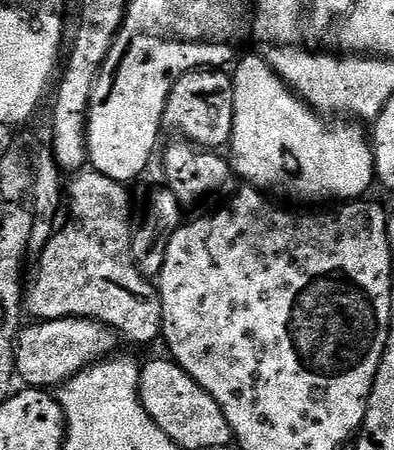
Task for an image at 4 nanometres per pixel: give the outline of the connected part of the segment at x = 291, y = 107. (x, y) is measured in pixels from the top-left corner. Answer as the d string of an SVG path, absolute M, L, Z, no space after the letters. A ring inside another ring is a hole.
M245 54L237 60L236 66L233 68L235 71L232 71L234 81L234 128L232 129L232 137L228 144L228 158L231 167L234 168L235 176L237 176L239 180L245 181L247 184L253 185L259 189L275 187L276 190L283 191L284 194L291 195L294 199L307 199L310 203L316 202L317 199L338 199L337 201L361 200L363 196L365 196L362 194L364 194L373 183L376 183L374 148L371 140L368 138L367 128L365 131L365 129L362 128L365 126L362 125L354 125L358 127L325 127L325 125L322 124L323 116L315 111L305 99L299 99L298 96L287 87L285 81L276 74L273 67L266 62L261 54L244 55Z

